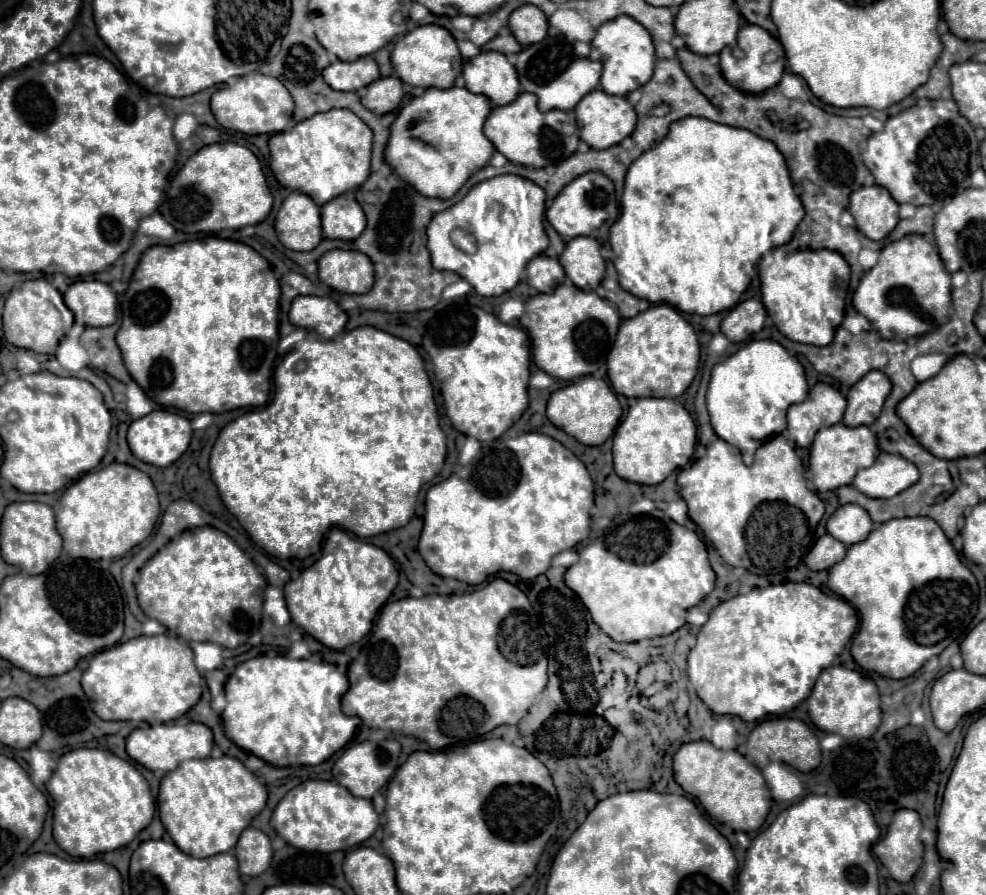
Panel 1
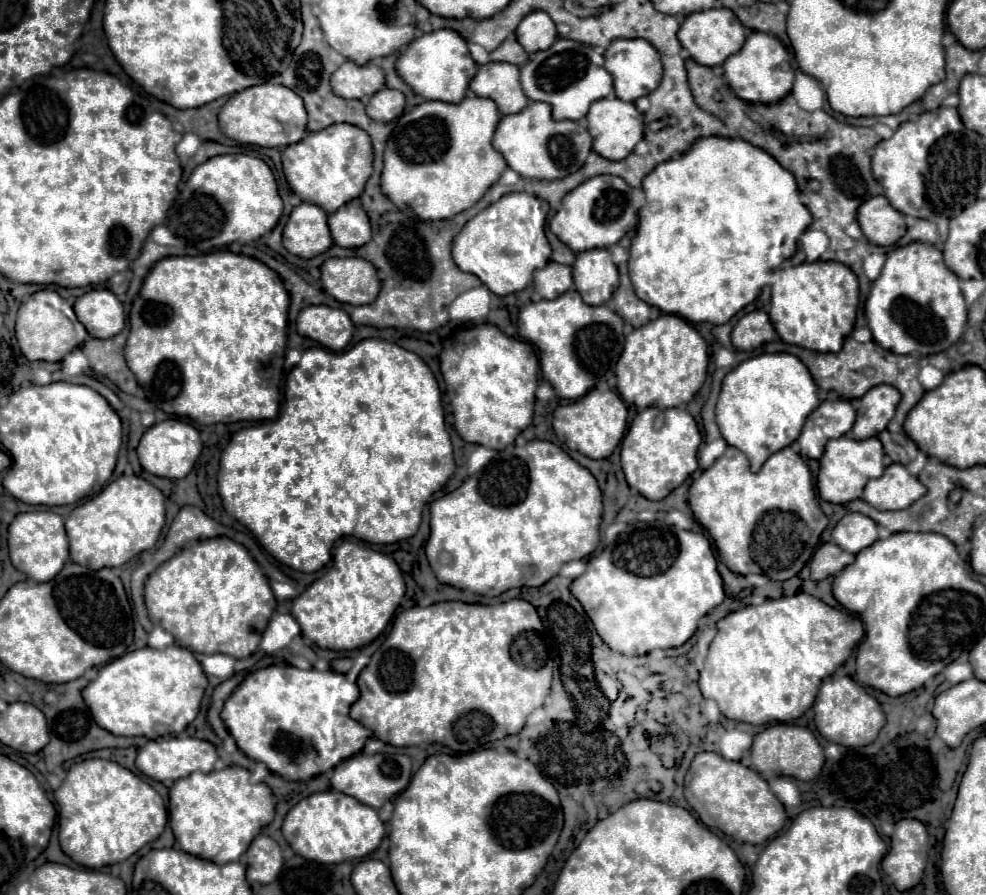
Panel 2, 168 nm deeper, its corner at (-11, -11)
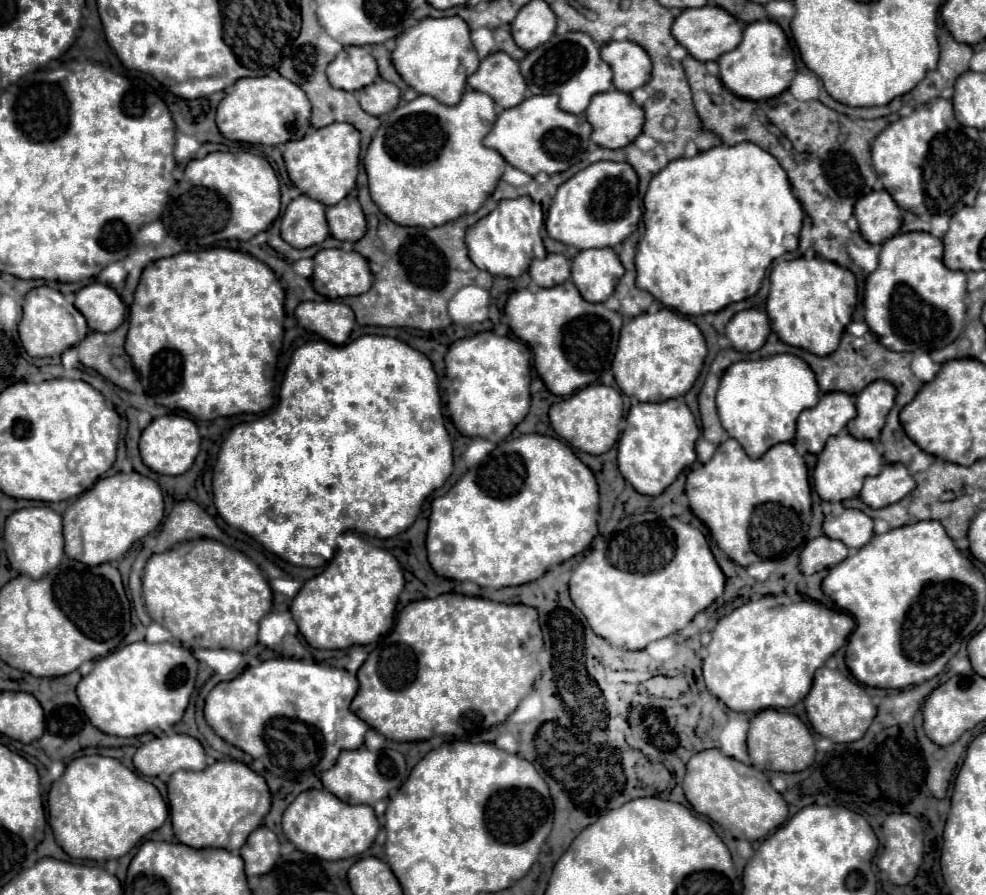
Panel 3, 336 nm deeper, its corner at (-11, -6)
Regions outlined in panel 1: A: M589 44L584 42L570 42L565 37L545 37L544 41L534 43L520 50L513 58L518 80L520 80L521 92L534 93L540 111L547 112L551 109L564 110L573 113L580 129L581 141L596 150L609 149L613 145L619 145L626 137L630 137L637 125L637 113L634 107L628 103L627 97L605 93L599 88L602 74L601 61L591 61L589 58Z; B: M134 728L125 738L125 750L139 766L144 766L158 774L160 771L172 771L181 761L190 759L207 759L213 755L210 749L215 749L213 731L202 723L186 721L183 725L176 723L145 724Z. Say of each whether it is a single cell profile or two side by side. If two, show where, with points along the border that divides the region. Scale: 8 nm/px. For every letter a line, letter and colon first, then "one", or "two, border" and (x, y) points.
A: two, border (598, 87), (588, 92), (575, 105), (571, 110), (572, 112)
B: one

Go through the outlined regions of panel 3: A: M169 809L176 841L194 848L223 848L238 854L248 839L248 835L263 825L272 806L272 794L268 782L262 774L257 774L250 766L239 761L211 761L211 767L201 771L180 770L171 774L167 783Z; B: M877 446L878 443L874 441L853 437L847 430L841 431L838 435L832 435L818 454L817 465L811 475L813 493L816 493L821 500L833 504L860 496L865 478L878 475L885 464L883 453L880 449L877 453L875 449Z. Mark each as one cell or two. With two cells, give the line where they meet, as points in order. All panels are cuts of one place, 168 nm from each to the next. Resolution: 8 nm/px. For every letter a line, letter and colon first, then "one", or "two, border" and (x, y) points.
A: one
B: one

